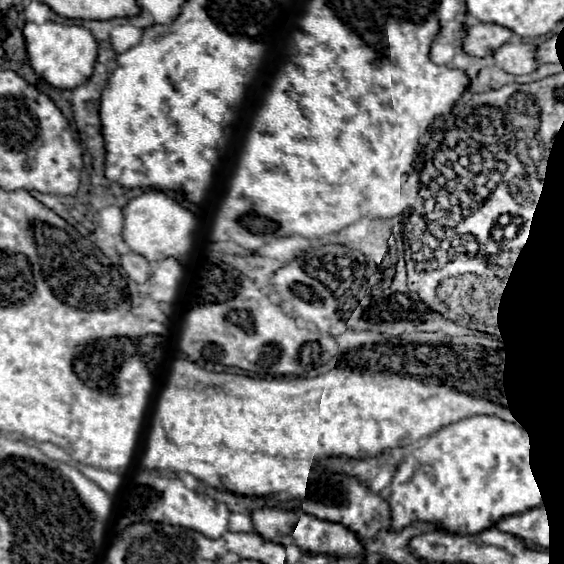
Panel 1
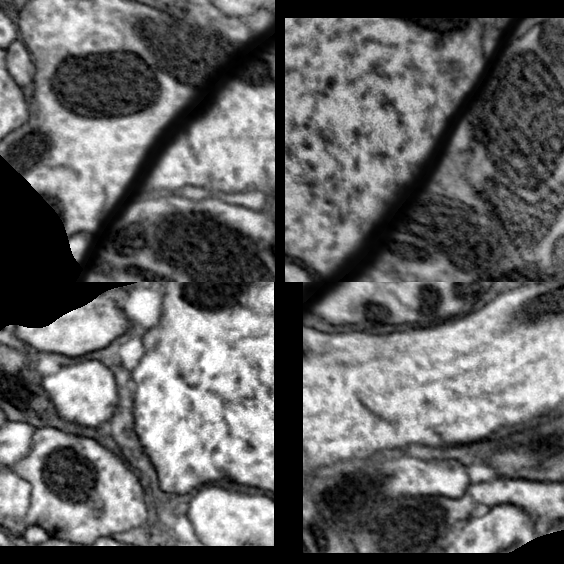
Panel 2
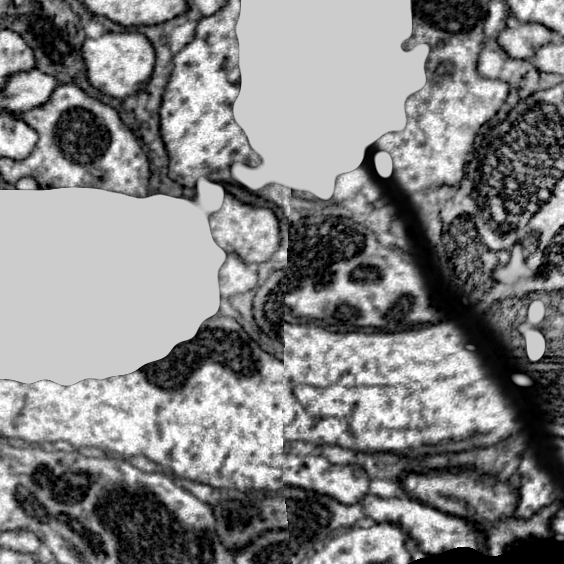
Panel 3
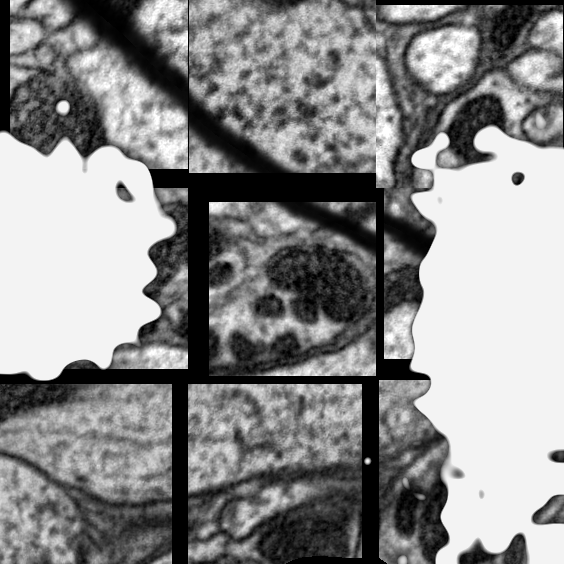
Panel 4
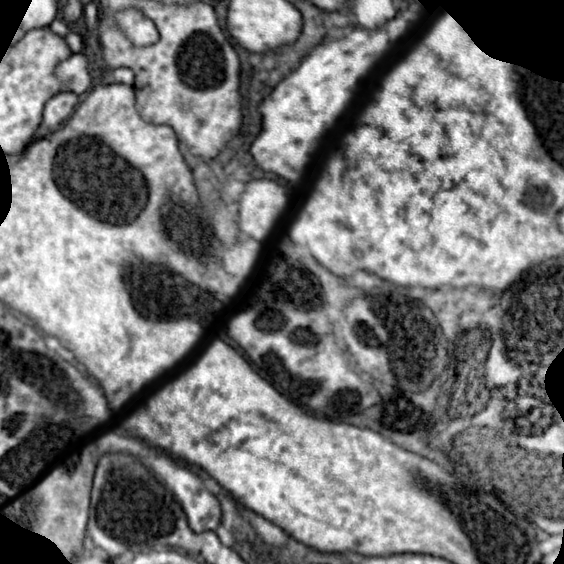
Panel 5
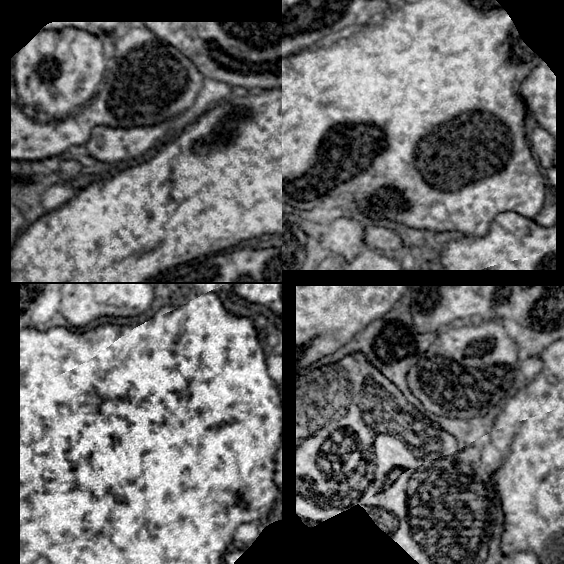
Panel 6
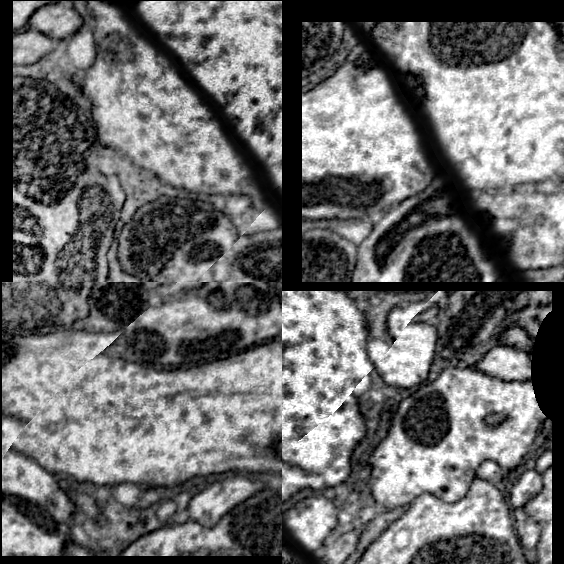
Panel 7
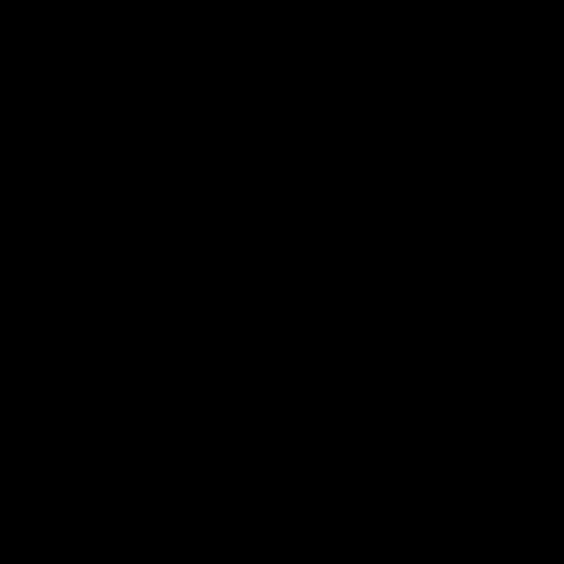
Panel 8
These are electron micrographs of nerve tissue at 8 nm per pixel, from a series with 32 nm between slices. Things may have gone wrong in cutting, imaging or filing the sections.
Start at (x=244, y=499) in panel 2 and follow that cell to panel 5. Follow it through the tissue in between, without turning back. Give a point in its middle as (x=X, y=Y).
(x=265, y=217)

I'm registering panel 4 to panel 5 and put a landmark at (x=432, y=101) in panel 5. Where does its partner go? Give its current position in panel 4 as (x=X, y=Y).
(x=195, y=65)

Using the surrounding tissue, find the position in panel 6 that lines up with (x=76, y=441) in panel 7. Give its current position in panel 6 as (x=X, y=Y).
(x=38, y=274)

